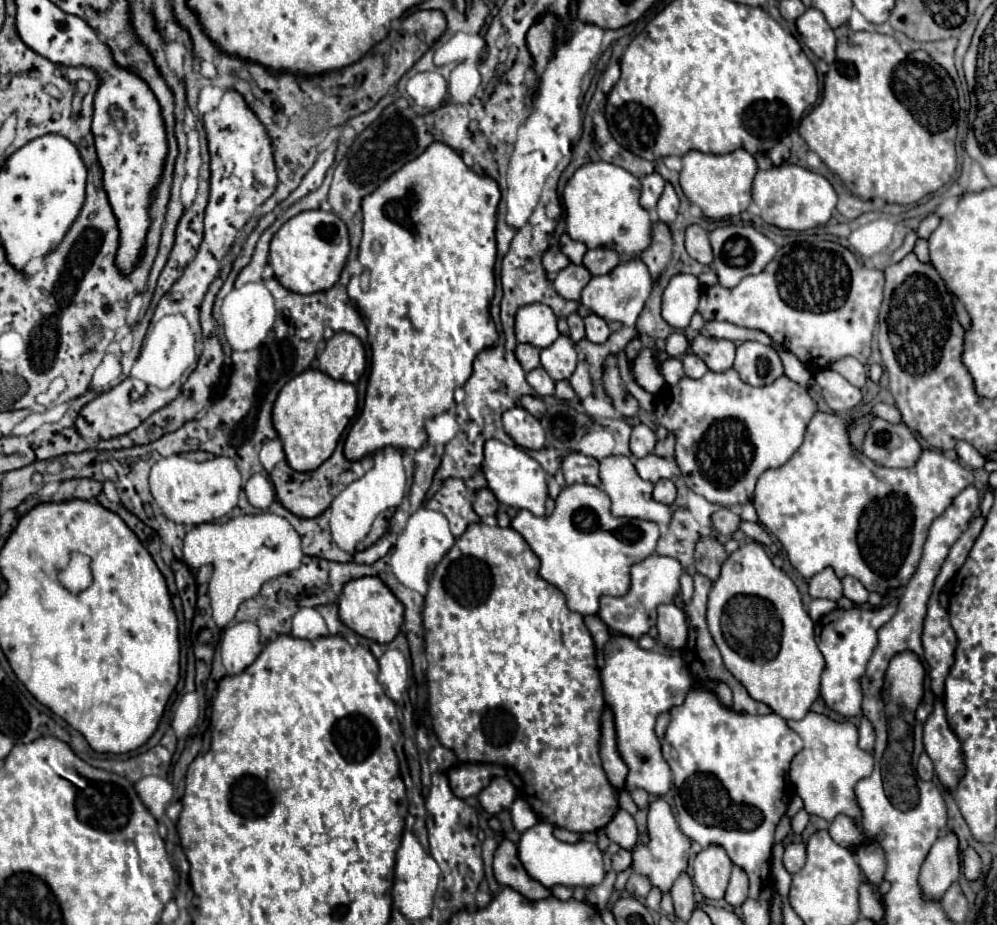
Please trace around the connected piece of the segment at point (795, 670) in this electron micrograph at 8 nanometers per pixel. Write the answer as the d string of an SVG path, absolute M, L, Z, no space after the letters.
M759 542L741 544L741 548L729 554L729 558L725 560L721 576L717 578L717 582L713 582L709 594L707 624L715 638L715 644L721 650L723 664L745 686L753 700L767 704L775 714L785 720L799 720L809 712L811 704L819 698L825 658L817 648L813 620L803 608L797 586L781 568L773 566L771 558Z

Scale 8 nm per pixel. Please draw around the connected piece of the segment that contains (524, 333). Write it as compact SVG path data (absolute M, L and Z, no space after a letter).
M531 304L519 308L515 316L517 342L533 344L535 348L547 348L559 338L557 318L545 304Z

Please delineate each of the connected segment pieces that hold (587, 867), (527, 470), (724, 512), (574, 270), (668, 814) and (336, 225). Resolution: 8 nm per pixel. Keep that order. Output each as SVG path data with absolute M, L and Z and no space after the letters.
M543 820L521 834L517 850L519 850L519 860L523 862L527 874L535 878L537 882L541 882L545 888L551 888L557 884L567 886L567 888L575 888L575 886L591 888L591 886L601 884L605 878L603 854L597 848L597 844L587 842L587 840L579 840L575 844L561 842L553 836L553 826Z
M487 440L485 442L485 462L483 474L487 478L489 490L501 504L507 504L515 510L529 510L535 516L545 514L547 502L547 472L541 468L537 460L533 460L523 448L507 446L501 440Z
M717 508L713 512L711 520L713 520L717 532L723 536L731 536L733 532L739 530L739 524L741 524L741 516L731 508Z
M569 264L567 268L563 268L557 278L553 280L555 290L567 298L567 300L579 300L581 290L585 288L585 284L591 280L591 274L585 266L577 266L577 264Z
M663 798L653 800L649 804L647 812L649 812L647 814L649 842L639 844L639 846L633 848L633 872L647 876L651 880L653 888L659 888L663 894L667 894L671 890L673 882L679 878L679 874L685 872L685 868L687 868L691 840L681 834L681 830L677 826L677 820L673 816L673 810Z
M305 210L287 220L271 240L269 262L275 270L275 278L291 292L313 294L331 288L343 270L349 254L349 234L345 222L325 210Z

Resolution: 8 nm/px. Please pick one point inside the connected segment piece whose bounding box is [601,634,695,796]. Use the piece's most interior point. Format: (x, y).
(638, 684)

